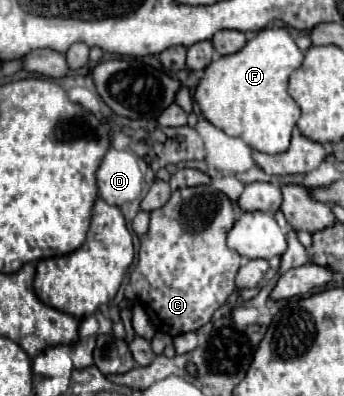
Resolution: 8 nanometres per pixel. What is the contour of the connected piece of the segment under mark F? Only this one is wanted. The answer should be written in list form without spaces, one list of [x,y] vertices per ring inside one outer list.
[[[265,28],[243,50],[219,56],[205,68],[205,76],[195,90],[195,100],[213,126],[243,138],[253,150],[265,154],[287,152],[291,132],[301,116],[299,106],[287,94],[287,80],[301,62],[303,54],[287,28]]]

